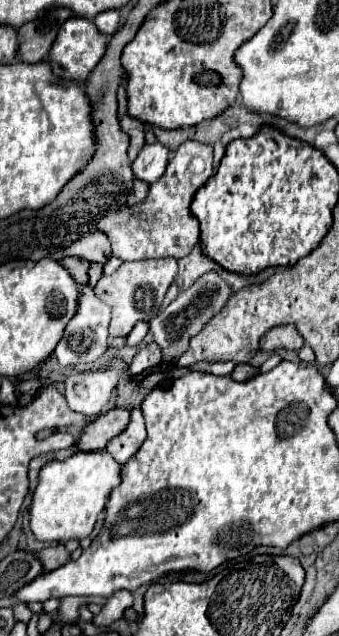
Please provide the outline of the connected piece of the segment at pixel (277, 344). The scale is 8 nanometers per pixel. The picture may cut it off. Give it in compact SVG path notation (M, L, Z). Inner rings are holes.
M276 326L266 332L260 340L260 350L300 350L304 346L304 338L298 334L294 326Z

